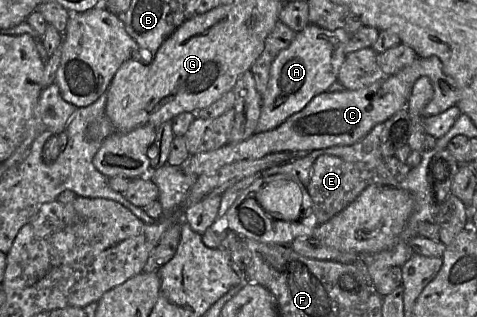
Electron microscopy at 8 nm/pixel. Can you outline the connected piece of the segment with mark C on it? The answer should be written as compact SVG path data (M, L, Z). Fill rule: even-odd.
M435 55L417 57L398 72L367 87L355 90L345 88L343 91L318 94L302 110L288 117L278 127L254 133L238 143L190 155L179 167L187 174L199 177L213 175L221 167L236 161L260 159L272 153L289 152L296 157L318 149L354 144L367 135L376 124L384 123L399 110L407 108L413 85L421 76L429 77L434 89L432 99L423 109L423 117L439 114L457 104L459 100L457 82L444 72L441 60Z

